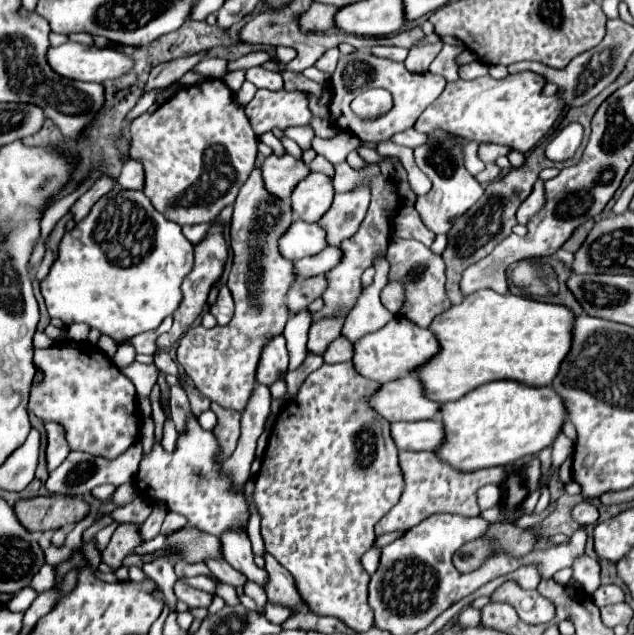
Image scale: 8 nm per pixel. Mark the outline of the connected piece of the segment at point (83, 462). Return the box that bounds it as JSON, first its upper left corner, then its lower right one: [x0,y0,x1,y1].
[46,441,142,497]

